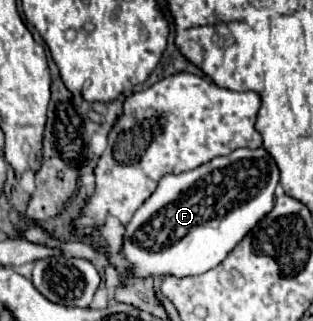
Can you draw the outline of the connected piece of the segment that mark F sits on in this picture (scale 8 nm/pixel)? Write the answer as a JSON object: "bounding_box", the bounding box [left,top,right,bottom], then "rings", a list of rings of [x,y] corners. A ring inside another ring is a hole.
{"bounding_box":[120,147,278,279],"rings":[[[242,147],[232,151],[230,155],[216,157],[210,163],[204,163],[192,171],[162,177],[154,195],[150,195],[150,199],[134,213],[124,231],[120,253],[128,261],[128,275],[140,279],[152,275],[188,277],[202,275],[214,269],[274,209],[274,191],[278,183],[278,165],[264,147]]]}

